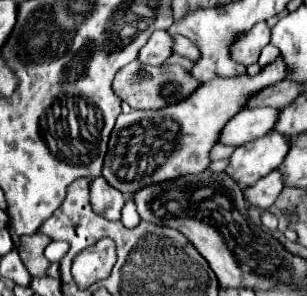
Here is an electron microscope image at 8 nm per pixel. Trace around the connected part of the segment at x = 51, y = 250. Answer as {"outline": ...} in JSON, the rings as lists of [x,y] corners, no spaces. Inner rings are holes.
{"outline":[[[52,241],[52,243],[46,247],[44,255],[46,255],[48,261],[60,261],[66,251],[68,251],[68,243],[64,243],[64,241]]]}

